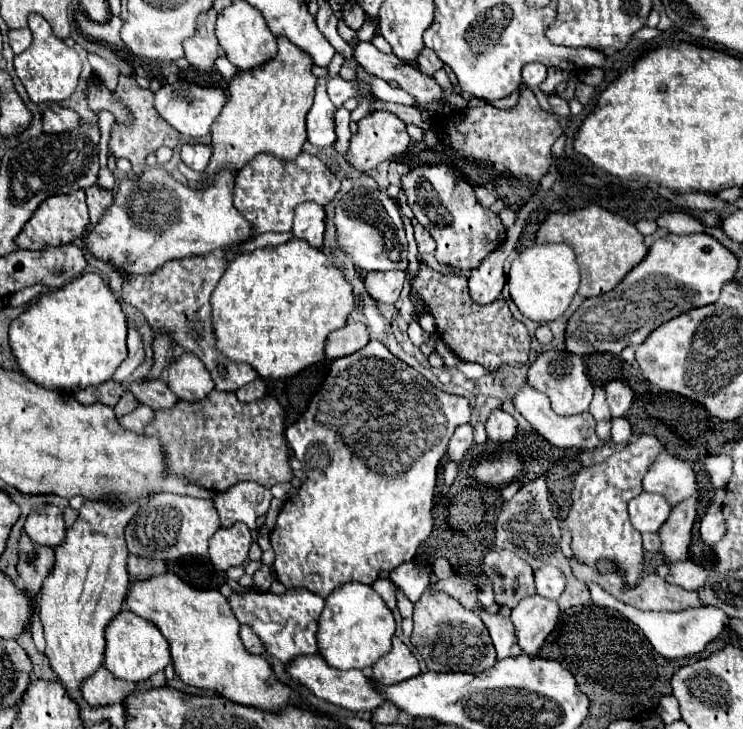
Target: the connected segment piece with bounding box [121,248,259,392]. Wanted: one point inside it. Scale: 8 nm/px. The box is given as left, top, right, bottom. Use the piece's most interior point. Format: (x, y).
(176, 297)

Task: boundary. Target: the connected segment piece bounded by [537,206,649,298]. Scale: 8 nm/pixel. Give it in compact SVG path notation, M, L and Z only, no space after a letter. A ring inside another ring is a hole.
M587 206L567 214L549 214L537 232L537 244L557 242L571 246L577 254L581 268L579 294L583 298L595 298L615 288L649 252L649 248L643 244L643 234L631 222L601 206Z

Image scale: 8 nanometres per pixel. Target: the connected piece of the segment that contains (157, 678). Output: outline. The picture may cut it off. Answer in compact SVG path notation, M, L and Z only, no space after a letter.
M101 666L93 676L89 676L83 682L81 692L89 704L105 706L105 704L121 702L123 696L133 692L133 690L149 690L149 688L157 688L157 686L165 686L165 674L163 672L157 672L155 676L145 680L143 684L131 684L131 682L123 682L123 680L111 676L111 672L107 672Z

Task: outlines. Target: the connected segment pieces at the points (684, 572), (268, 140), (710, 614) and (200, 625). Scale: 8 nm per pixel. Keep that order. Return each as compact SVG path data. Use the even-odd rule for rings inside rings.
M675 562L669 568L671 568L671 572L667 576L667 582L677 584L683 590L699 590L699 588L703 588L705 578L707 578L707 570L703 568L703 564Z
M277 38L277 44L279 52L271 62L249 72L239 72L231 80L229 100L211 126L213 156L205 168L205 180L197 190L207 190L221 170L237 174L257 154L271 154L281 162L291 162L301 154L301 146L307 140L305 116L313 104L317 78L311 74L313 60L305 52L287 38Z
M593 582L589 584L589 592L591 592L591 600L595 604L615 608L625 618L629 618L633 624L637 624L643 630L643 634L647 636L647 640L653 644L653 648L663 658L669 658L669 660L679 660L679 658L687 658L687 656L695 656L695 654L703 652L705 646L711 640L715 640L721 634L721 630L725 628L725 624L727 624L727 614L721 608L715 608L715 606L689 608L685 612L643 612L643 610L637 610L637 608L633 608L629 604L619 602L617 598L607 594L601 586L597 586Z
M161 572L159 576L151 576L151 580L131 580L125 604L131 612L151 620L161 630L171 646L175 672L185 684L217 690L227 700L261 710L277 710L293 700L293 692L277 682L267 660L251 656L243 648L239 622L217 588L197 590L173 572Z

